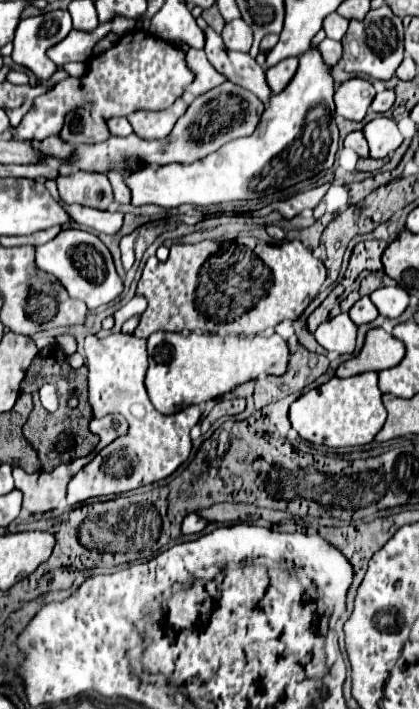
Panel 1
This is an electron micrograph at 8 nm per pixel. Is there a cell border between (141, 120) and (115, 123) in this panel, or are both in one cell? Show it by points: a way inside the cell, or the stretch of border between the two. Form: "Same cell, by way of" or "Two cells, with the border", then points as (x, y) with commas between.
Two cells, with the border (127, 116), (128, 121), (130, 121), (131, 123), (131, 128), (133, 128), (134, 130), (134, 134)

